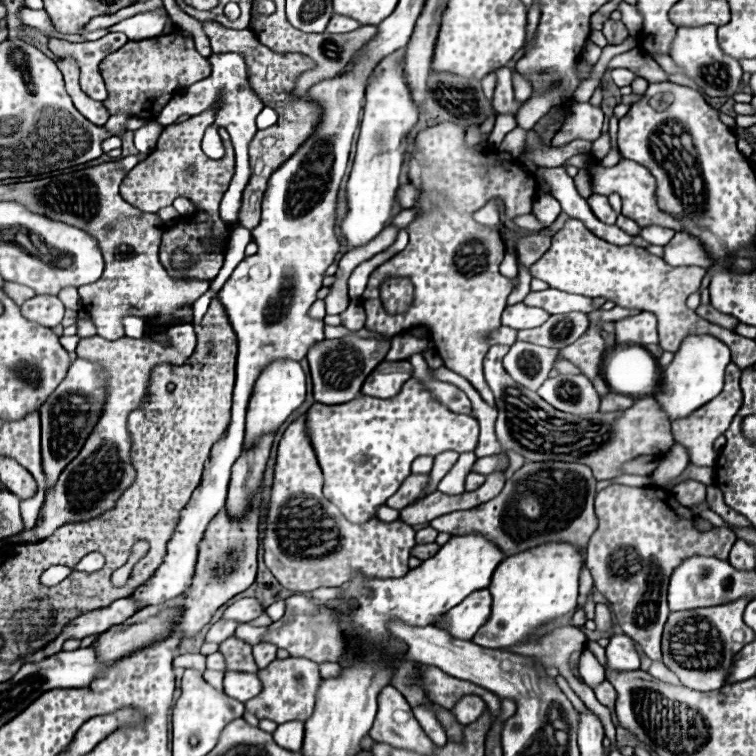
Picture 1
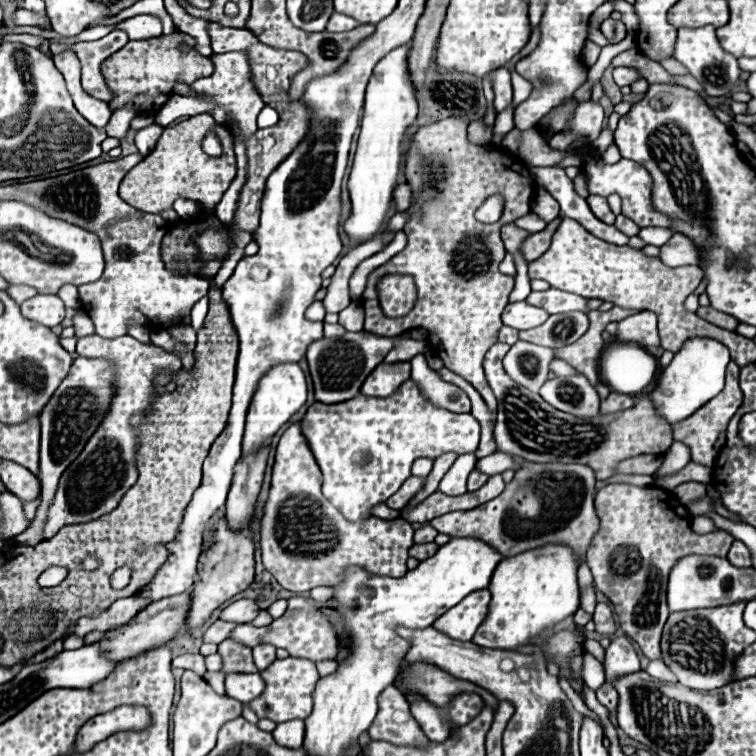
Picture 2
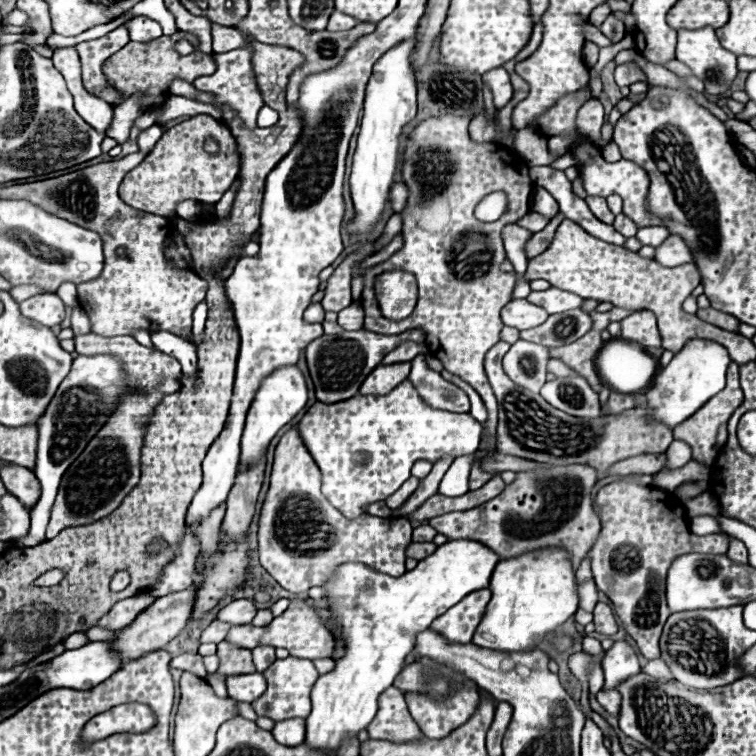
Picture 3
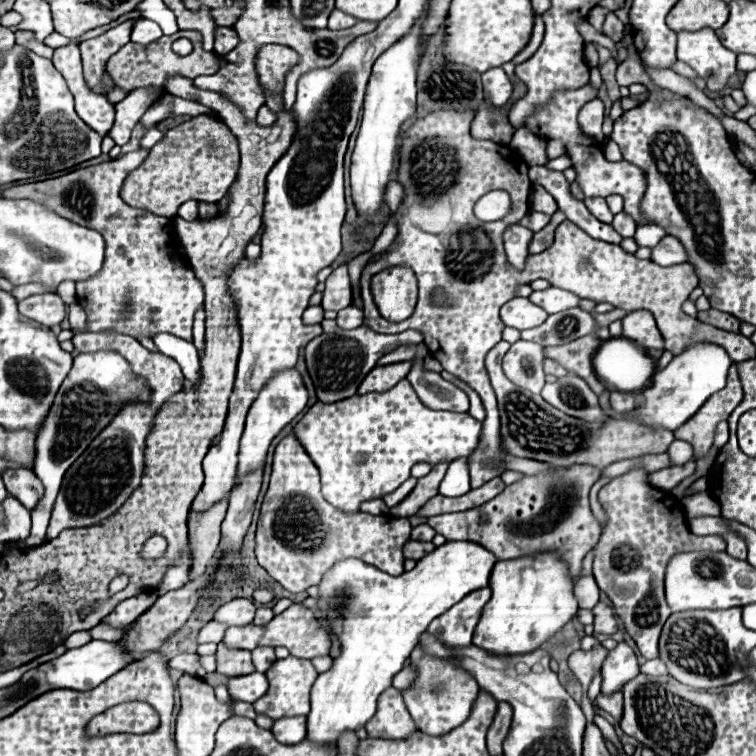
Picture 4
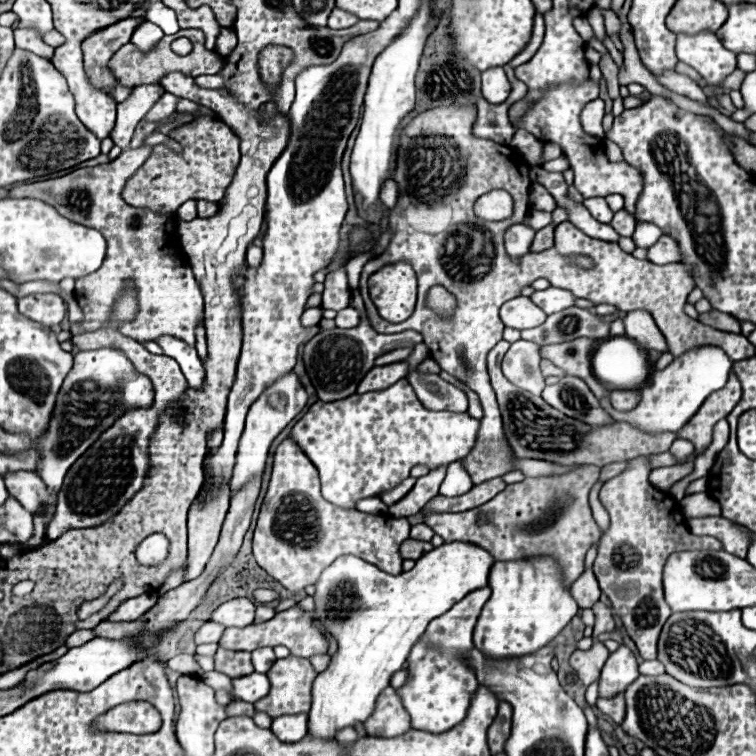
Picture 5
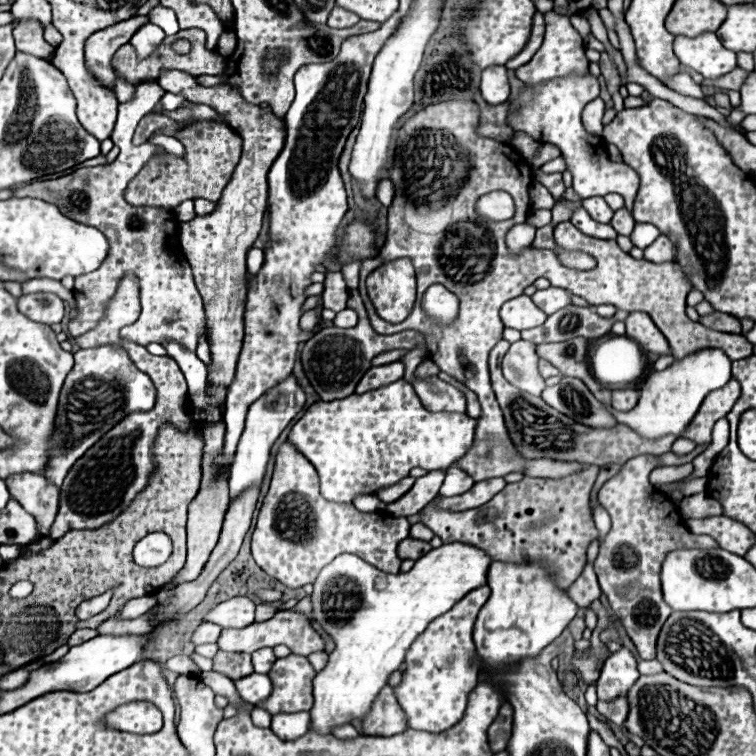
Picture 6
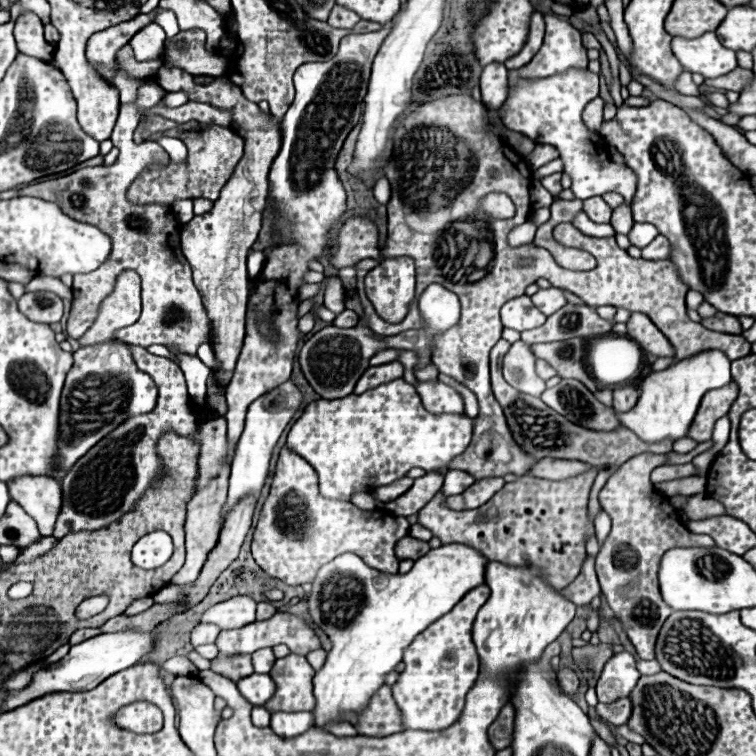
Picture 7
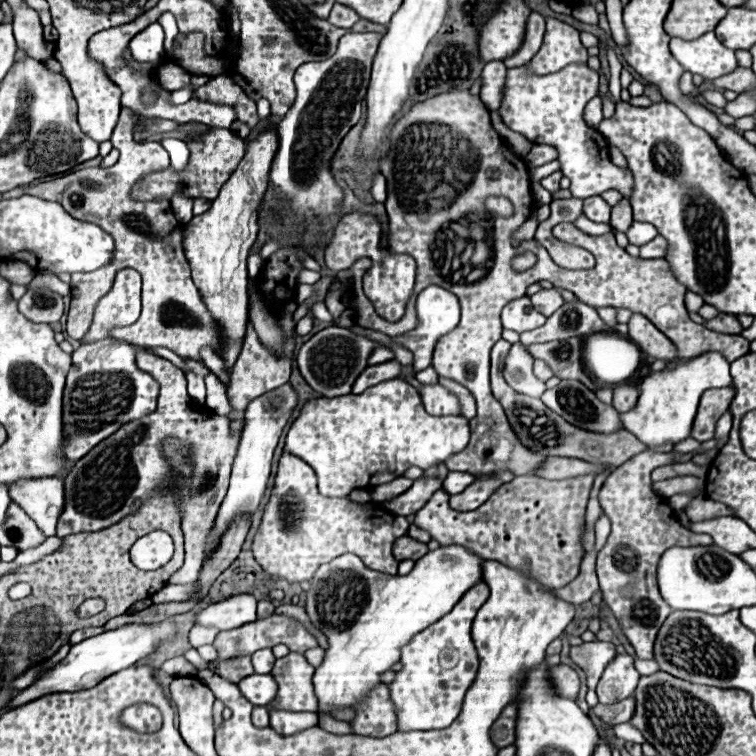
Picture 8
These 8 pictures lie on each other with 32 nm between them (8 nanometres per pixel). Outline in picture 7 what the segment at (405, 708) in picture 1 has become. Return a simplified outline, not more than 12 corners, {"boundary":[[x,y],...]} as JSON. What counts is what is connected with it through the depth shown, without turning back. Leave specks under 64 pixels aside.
{"boundary":[[390,686],[358,714],[356,732],[390,736],[402,730]]}

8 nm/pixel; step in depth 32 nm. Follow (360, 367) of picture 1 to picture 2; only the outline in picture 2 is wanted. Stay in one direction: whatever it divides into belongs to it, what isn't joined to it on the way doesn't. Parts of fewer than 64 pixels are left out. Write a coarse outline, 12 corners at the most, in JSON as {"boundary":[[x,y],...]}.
{"boundary":[[370,332],[306,350],[318,402],[360,394],[398,340]]}

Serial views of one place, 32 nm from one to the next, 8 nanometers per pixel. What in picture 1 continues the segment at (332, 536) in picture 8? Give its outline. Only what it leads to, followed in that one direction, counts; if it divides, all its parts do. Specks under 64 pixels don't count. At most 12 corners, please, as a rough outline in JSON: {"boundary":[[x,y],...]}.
{"boundary":[[304,416],[280,444],[264,564],[292,592],[398,578],[402,520],[348,522],[322,496]]}

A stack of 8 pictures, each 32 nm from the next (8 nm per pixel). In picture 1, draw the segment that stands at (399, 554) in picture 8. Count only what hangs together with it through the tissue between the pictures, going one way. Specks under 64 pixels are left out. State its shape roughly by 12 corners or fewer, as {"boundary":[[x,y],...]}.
{"boundary":[[416,544],[412,556],[426,560],[438,552],[438,544]]}

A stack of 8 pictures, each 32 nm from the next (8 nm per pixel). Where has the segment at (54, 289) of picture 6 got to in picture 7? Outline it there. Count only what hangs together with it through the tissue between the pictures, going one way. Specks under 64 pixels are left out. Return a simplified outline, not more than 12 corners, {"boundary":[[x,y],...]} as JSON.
{"boundary":[[36,276],[26,284],[30,290],[50,290],[60,298],[70,298],[72,290],[58,278]]}

